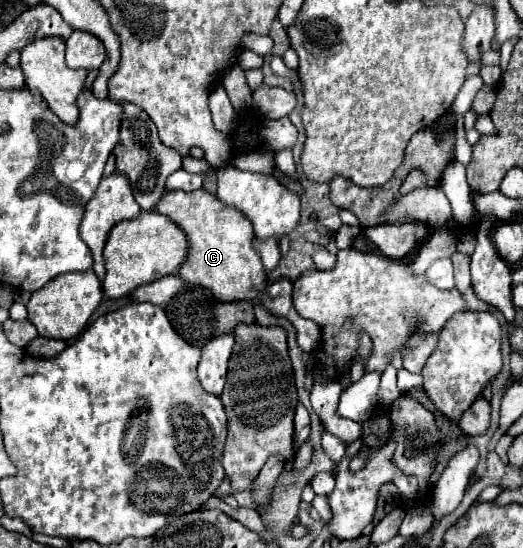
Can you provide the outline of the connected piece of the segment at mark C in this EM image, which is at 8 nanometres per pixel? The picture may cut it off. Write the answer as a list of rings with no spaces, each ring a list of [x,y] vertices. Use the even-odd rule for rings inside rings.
[[[204,188],[194,192],[166,192],[156,210],[170,220],[174,220],[188,236],[188,260],[180,268],[180,278],[208,288],[216,300],[222,302],[240,302],[240,300],[258,300],[268,312],[278,318],[288,318],[296,328],[296,340],[304,352],[312,352],[320,342],[320,328],[316,322],[300,318],[296,308],[292,306],[292,282],[288,278],[280,278],[276,282],[268,282],[266,270],[262,266],[260,254],[254,250],[254,230],[252,222],[240,214],[236,208],[224,206],[214,194]]]

